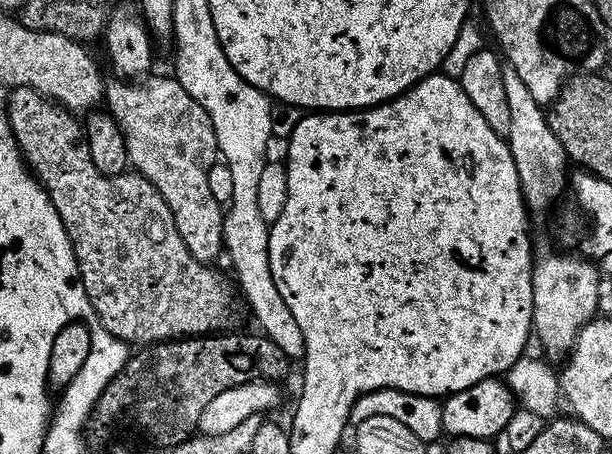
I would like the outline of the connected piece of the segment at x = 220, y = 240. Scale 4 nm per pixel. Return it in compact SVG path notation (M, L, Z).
M149 76L144 80L106 81L103 102L108 113L112 114L123 132L130 167L147 180L151 180L159 196L167 200L167 208L171 208L171 216L175 216L175 228L179 228L179 236L183 236L183 244L187 244L187 252L191 252L195 260L213 264L216 263L217 257L222 257L225 244L222 222L223 206L212 196L208 184L208 172L219 158L215 128L211 128L211 116L203 112L203 104L187 96L187 88L177 86L175 90L172 77L153 77Z

